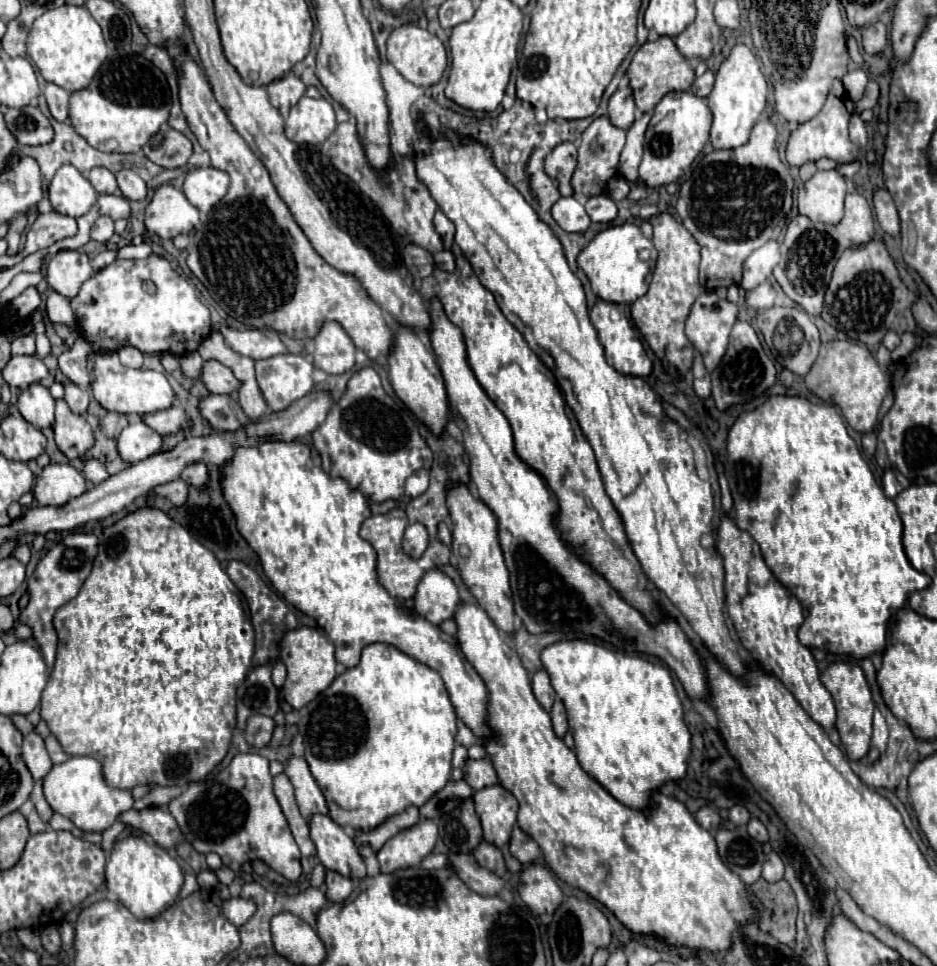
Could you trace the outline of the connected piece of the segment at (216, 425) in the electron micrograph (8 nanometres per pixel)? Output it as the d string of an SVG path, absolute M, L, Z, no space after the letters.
M209 394L199 402L199 412L213 432L235 432L251 424L251 418L231 394Z

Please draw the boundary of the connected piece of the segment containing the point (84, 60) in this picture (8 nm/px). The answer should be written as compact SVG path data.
M61 6L45 12L33 22L27 36L27 54L47 82L57 84L67 92L77 92L89 86L91 78L105 62L107 46L99 24L85 6Z

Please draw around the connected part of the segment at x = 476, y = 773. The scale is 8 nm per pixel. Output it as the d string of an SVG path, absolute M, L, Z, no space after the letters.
M483 758L483 760L467 760L465 766L463 766L463 774L465 774L465 782L477 792L481 788L487 788L487 786L493 786L499 782L489 758Z

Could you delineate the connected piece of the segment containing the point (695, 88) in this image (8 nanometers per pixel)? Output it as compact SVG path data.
M707 70L703 76L699 76L699 78L695 78L695 82L693 82L693 86L691 86L691 92L695 94L695 96L699 96L699 98L705 98L711 90L713 90L713 72L711 70Z

